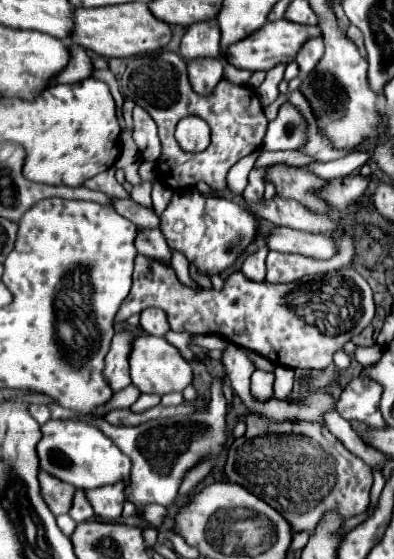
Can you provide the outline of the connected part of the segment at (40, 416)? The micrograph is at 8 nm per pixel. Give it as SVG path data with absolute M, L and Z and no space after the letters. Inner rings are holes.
M28 405L28 411L40 425L44 425L48 421L48 417L50 417L50 411L48 411L46 405Z

